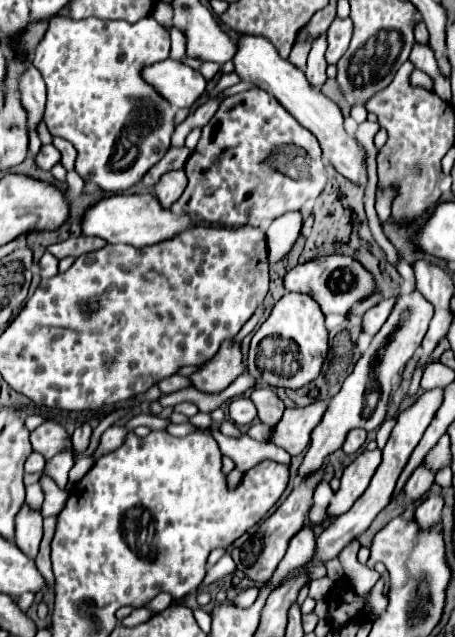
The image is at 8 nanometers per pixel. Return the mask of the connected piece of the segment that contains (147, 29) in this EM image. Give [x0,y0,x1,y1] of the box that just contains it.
[32,16,174,192]

